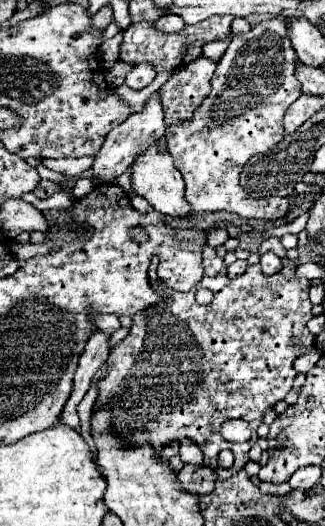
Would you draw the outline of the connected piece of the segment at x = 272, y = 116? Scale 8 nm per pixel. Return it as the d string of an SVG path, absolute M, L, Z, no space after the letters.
M268 19L252 27L246 35L234 37L216 65L216 73L212 77L210 95L200 103L194 111L194 117L188 121L178 121L166 129L168 151L174 157L176 169L182 173L186 189L184 199L190 203L190 215L202 211L230 211L242 219L282 219L288 213L290 199L280 197L274 189L268 189L268 181L242 181L240 175L244 167L254 155L262 155L274 149L284 139L282 117L284 111L298 99L302 93L300 83L294 77L296 51L288 41L288 33L284 29L282 19Z

